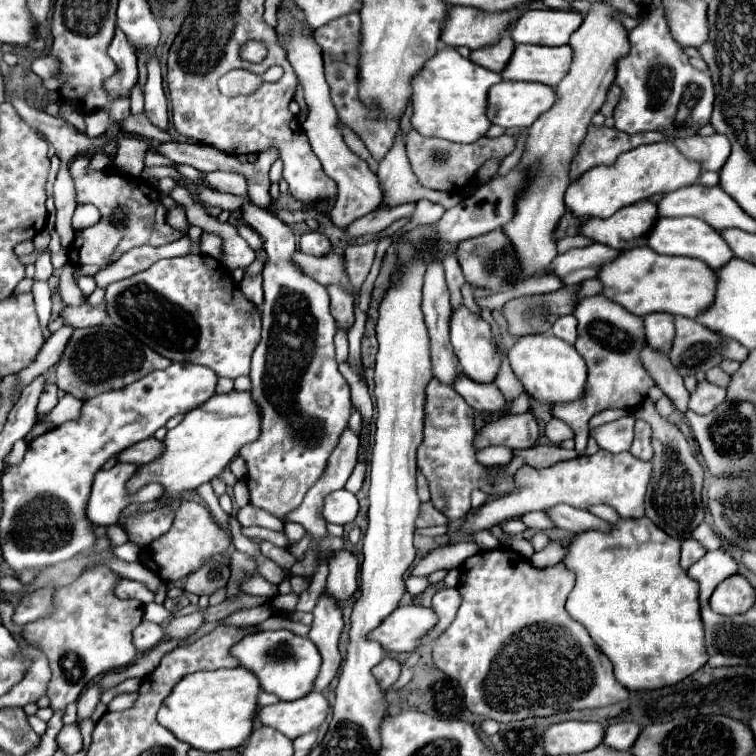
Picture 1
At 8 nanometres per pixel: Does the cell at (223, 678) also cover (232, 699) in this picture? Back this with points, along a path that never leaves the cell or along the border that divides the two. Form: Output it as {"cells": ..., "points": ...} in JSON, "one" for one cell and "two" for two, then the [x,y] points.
{"cells":"one","points":[[223,691]]}

